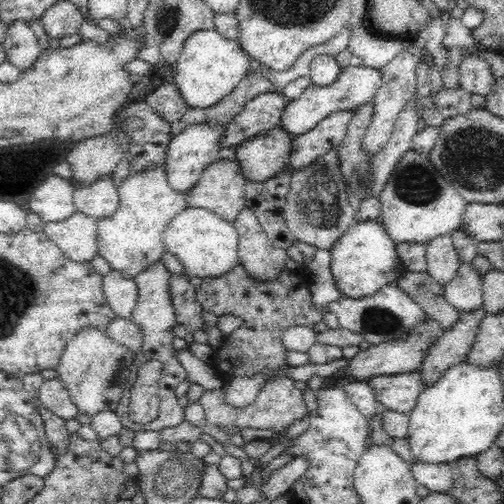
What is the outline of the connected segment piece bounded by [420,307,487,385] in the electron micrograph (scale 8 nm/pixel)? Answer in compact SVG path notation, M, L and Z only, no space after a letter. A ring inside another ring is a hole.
M483 307L472 312L460 312L458 322L445 330L443 336L428 351L420 368L424 383L430 385L437 382L448 368L467 360L476 343L480 324L486 316Z

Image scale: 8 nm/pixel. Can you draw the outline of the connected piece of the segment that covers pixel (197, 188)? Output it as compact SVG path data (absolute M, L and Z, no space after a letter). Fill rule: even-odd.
M236 157L219 158L202 171L200 180L188 191L188 206L212 209L221 219L233 223L246 208L247 181Z

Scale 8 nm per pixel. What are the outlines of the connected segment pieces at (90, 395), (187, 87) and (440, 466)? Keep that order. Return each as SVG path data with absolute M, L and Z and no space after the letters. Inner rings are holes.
M84 326L67 343L64 355L55 370L60 375L59 380L68 389L70 398L78 407L78 412L93 415L101 410L116 410L130 379L135 357L136 351L111 338L107 329Z
M202 29L193 32L184 43L174 66L174 83L178 85L180 95L189 108L208 108L234 91L236 85L248 72L249 56L244 52L238 39L228 40L216 29Z
M416 459L411 465L411 472L420 485L434 492L449 492L453 485L453 472L449 463L426 463Z

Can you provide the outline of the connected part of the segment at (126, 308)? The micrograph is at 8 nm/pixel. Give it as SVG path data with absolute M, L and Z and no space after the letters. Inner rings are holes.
M112 269L103 278L103 286L107 302L115 316L131 319L138 303L138 283L134 277L126 277L122 271Z

